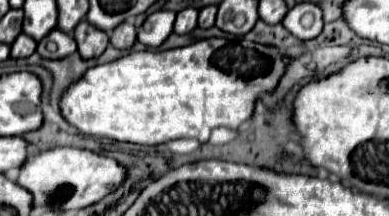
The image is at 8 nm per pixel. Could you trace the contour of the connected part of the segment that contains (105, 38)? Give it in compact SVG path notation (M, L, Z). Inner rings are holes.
M85 19L75 27L73 35L77 41L77 51L85 59L99 57L105 51L105 47L109 45L109 35L105 31L89 25Z

